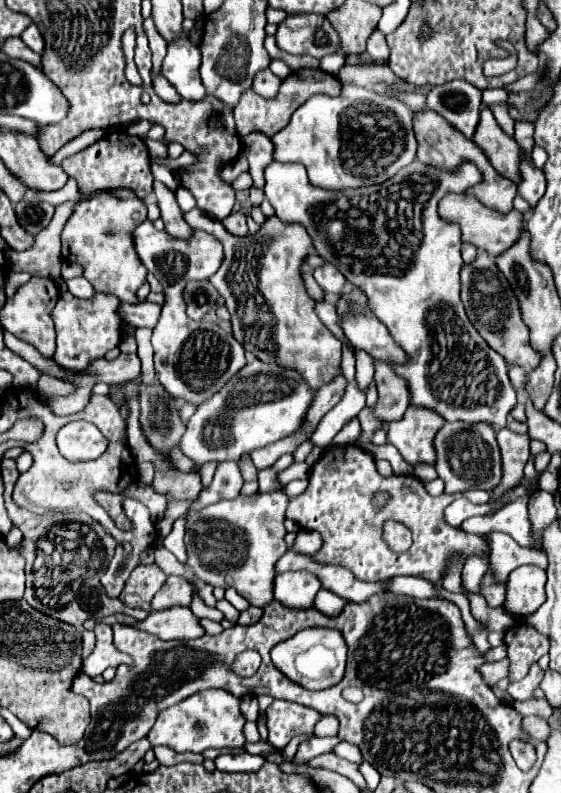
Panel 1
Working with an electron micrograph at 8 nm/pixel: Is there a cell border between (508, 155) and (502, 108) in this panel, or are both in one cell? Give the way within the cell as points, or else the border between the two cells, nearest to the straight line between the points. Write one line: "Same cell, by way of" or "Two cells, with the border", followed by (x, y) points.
Two cells, with the border (483, 107), (488, 107), (493, 112), (500, 128), (508, 136), (510, 136), (510, 138), (514, 138)

